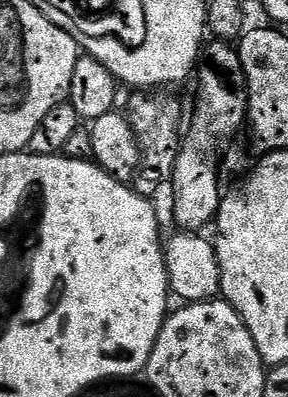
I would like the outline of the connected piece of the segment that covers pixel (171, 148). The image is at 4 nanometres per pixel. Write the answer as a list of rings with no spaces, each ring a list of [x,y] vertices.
[[[162,89],[155,90],[153,93],[134,93],[131,94],[134,96],[127,101],[126,107],[124,106],[126,120],[132,125],[132,133],[136,133],[136,141],[140,145],[140,153],[142,154],[140,179],[141,182],[146,182],[150,187],[158,187],[161,183],[169,184],[173,180],[178,149],[182,146],[183,132],[180,130],[184,123],[184,115],[182,119],[182,103],[176,96],[166,94],[170,93]]]

